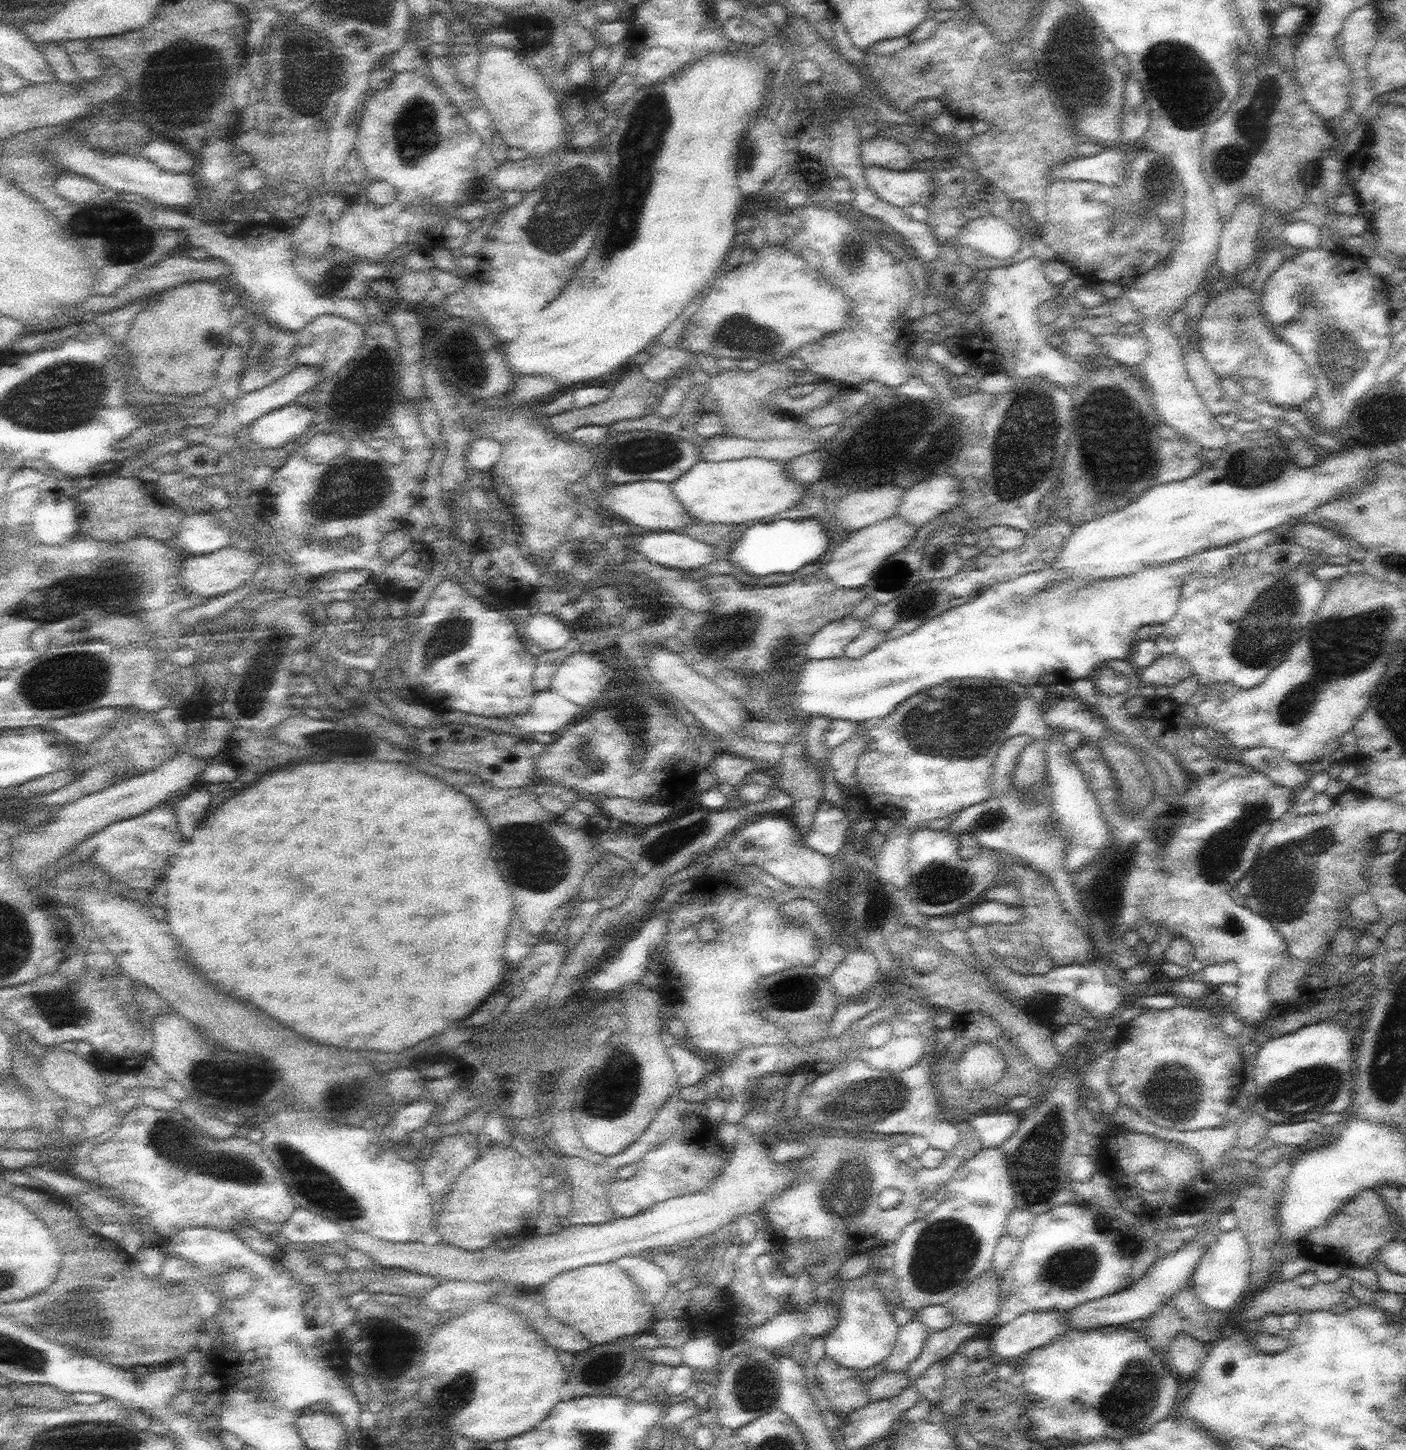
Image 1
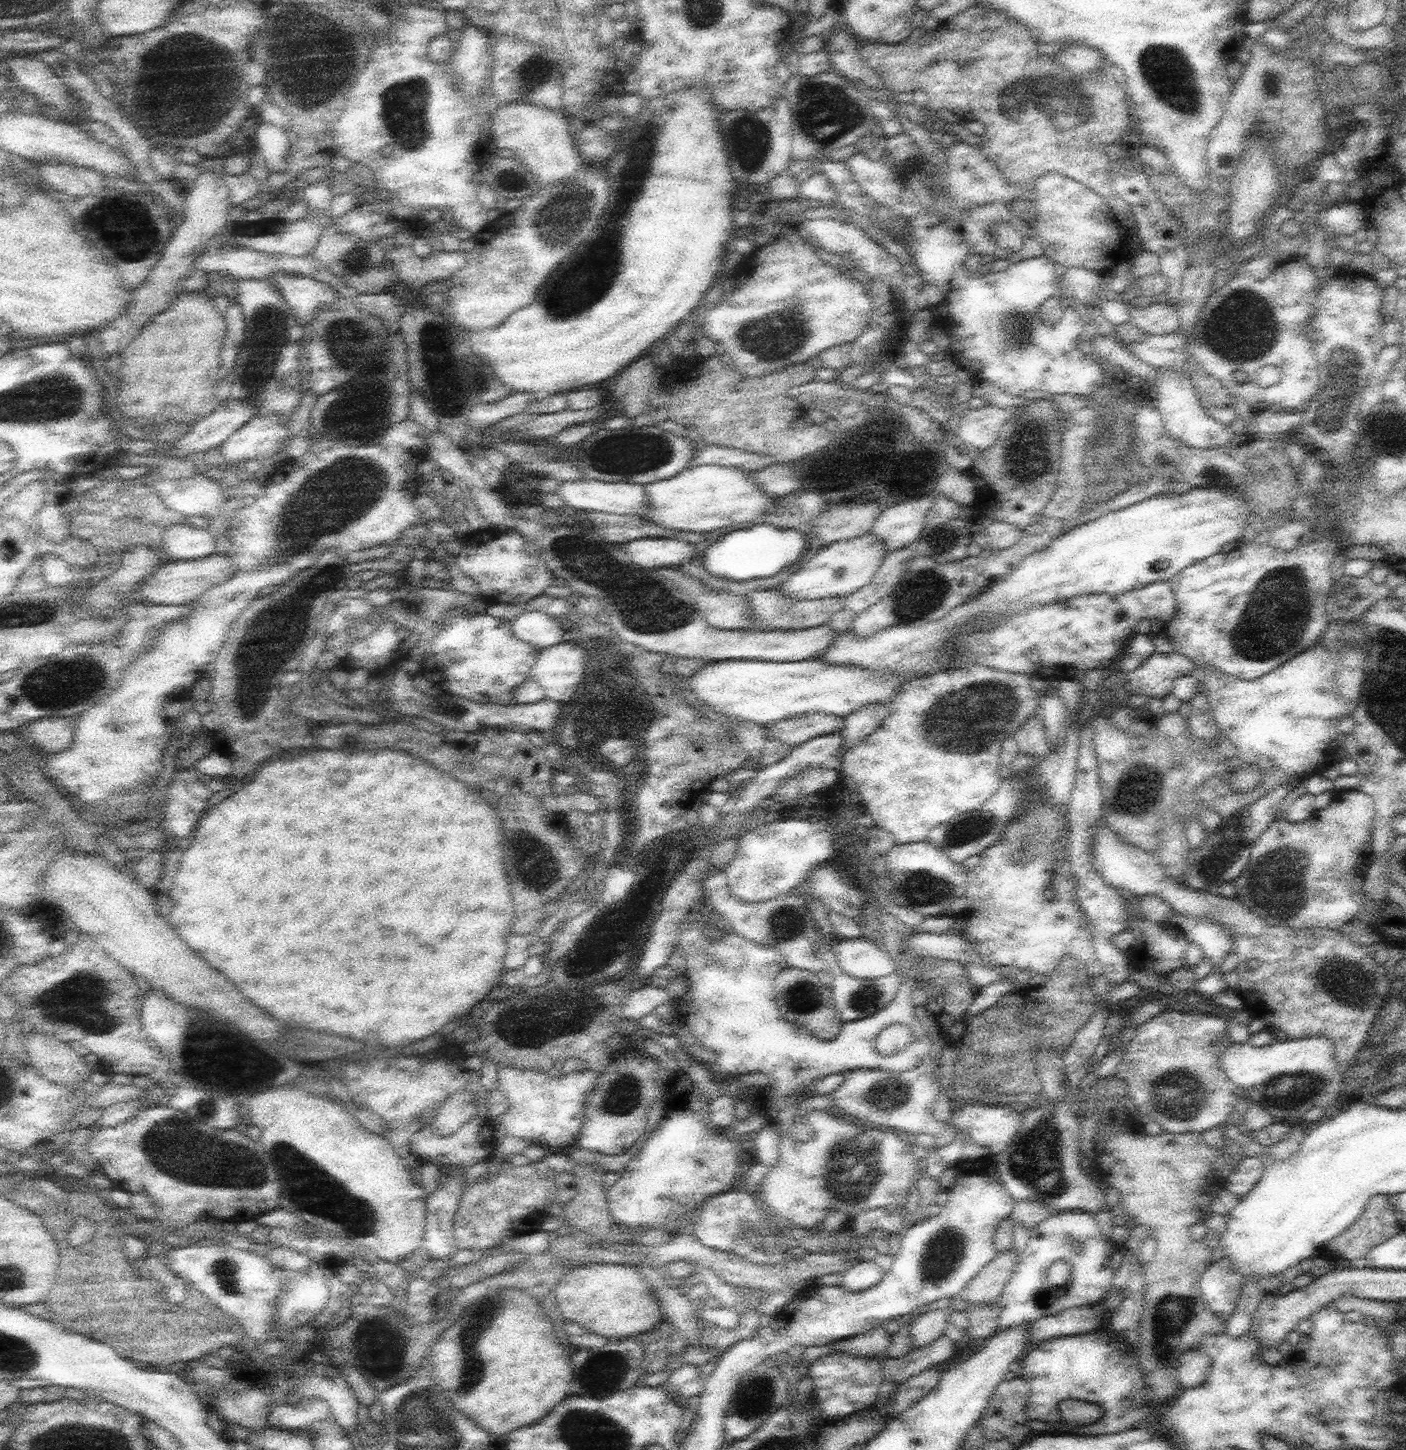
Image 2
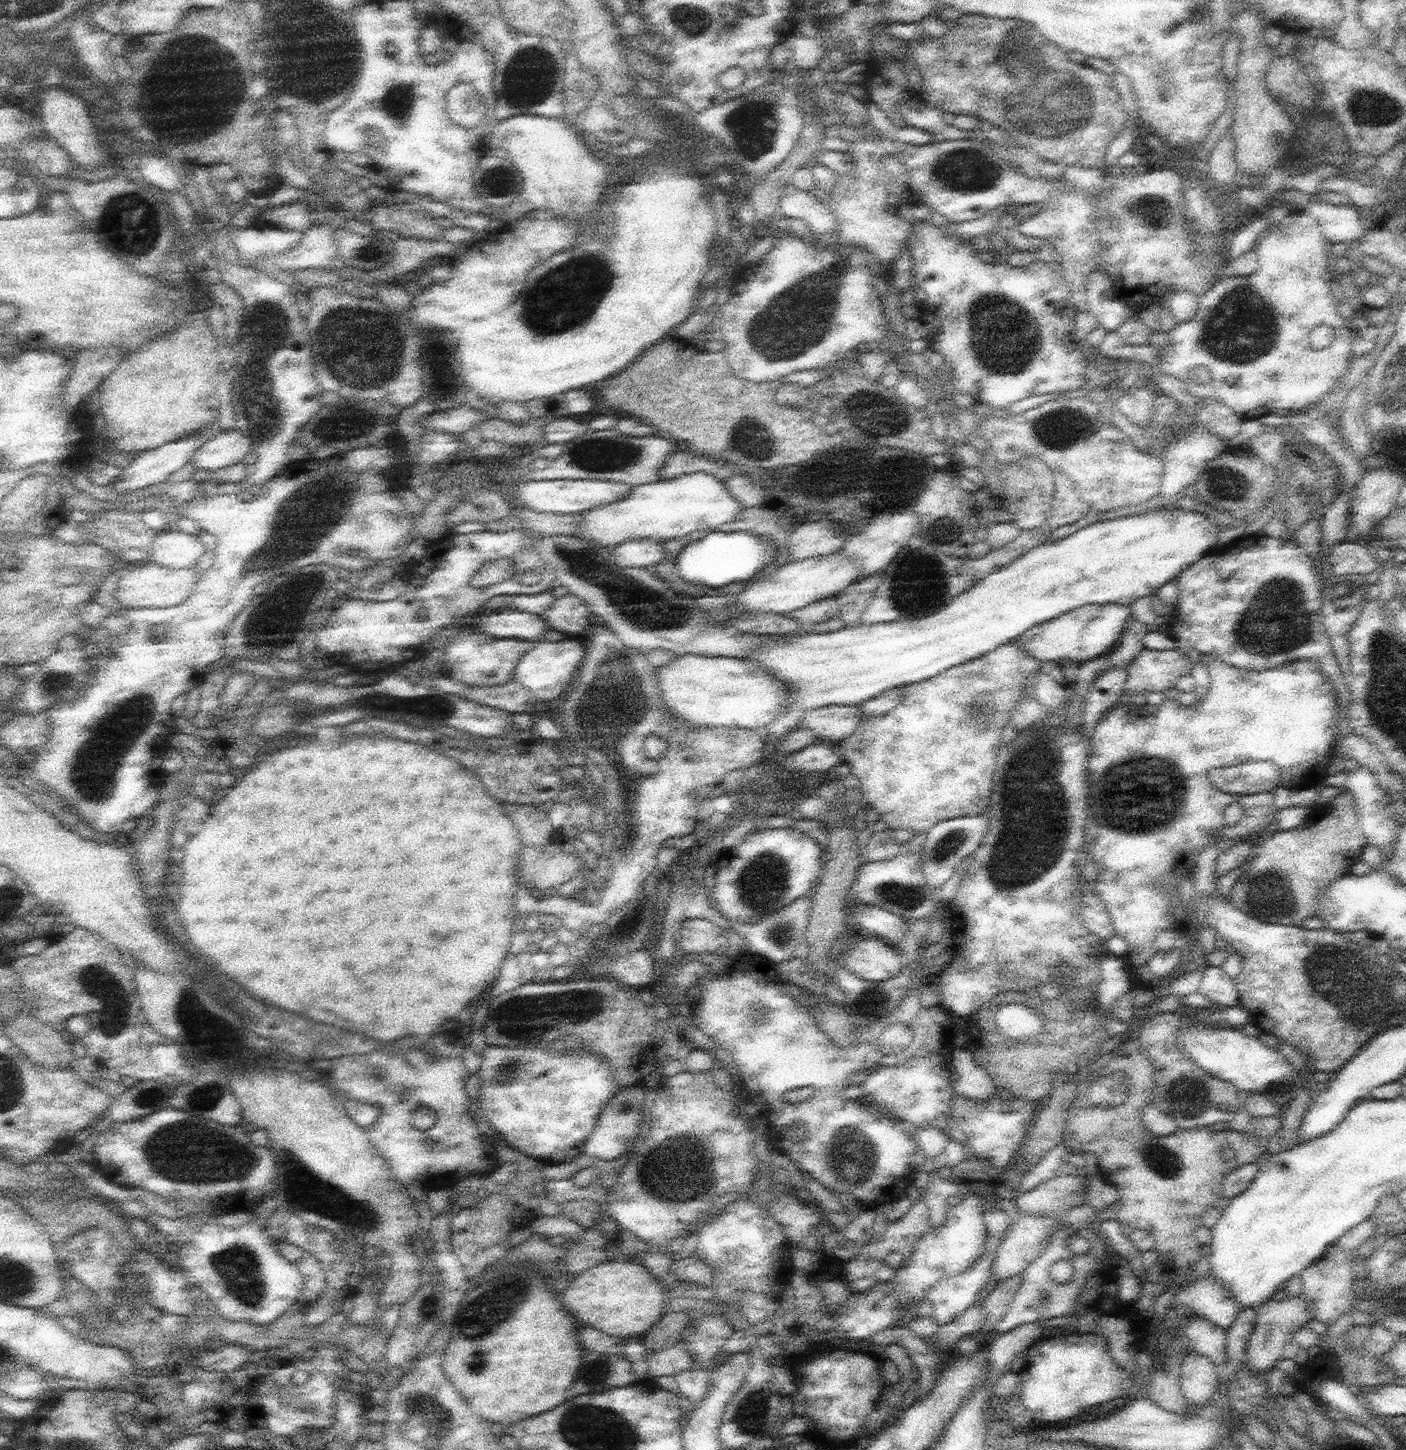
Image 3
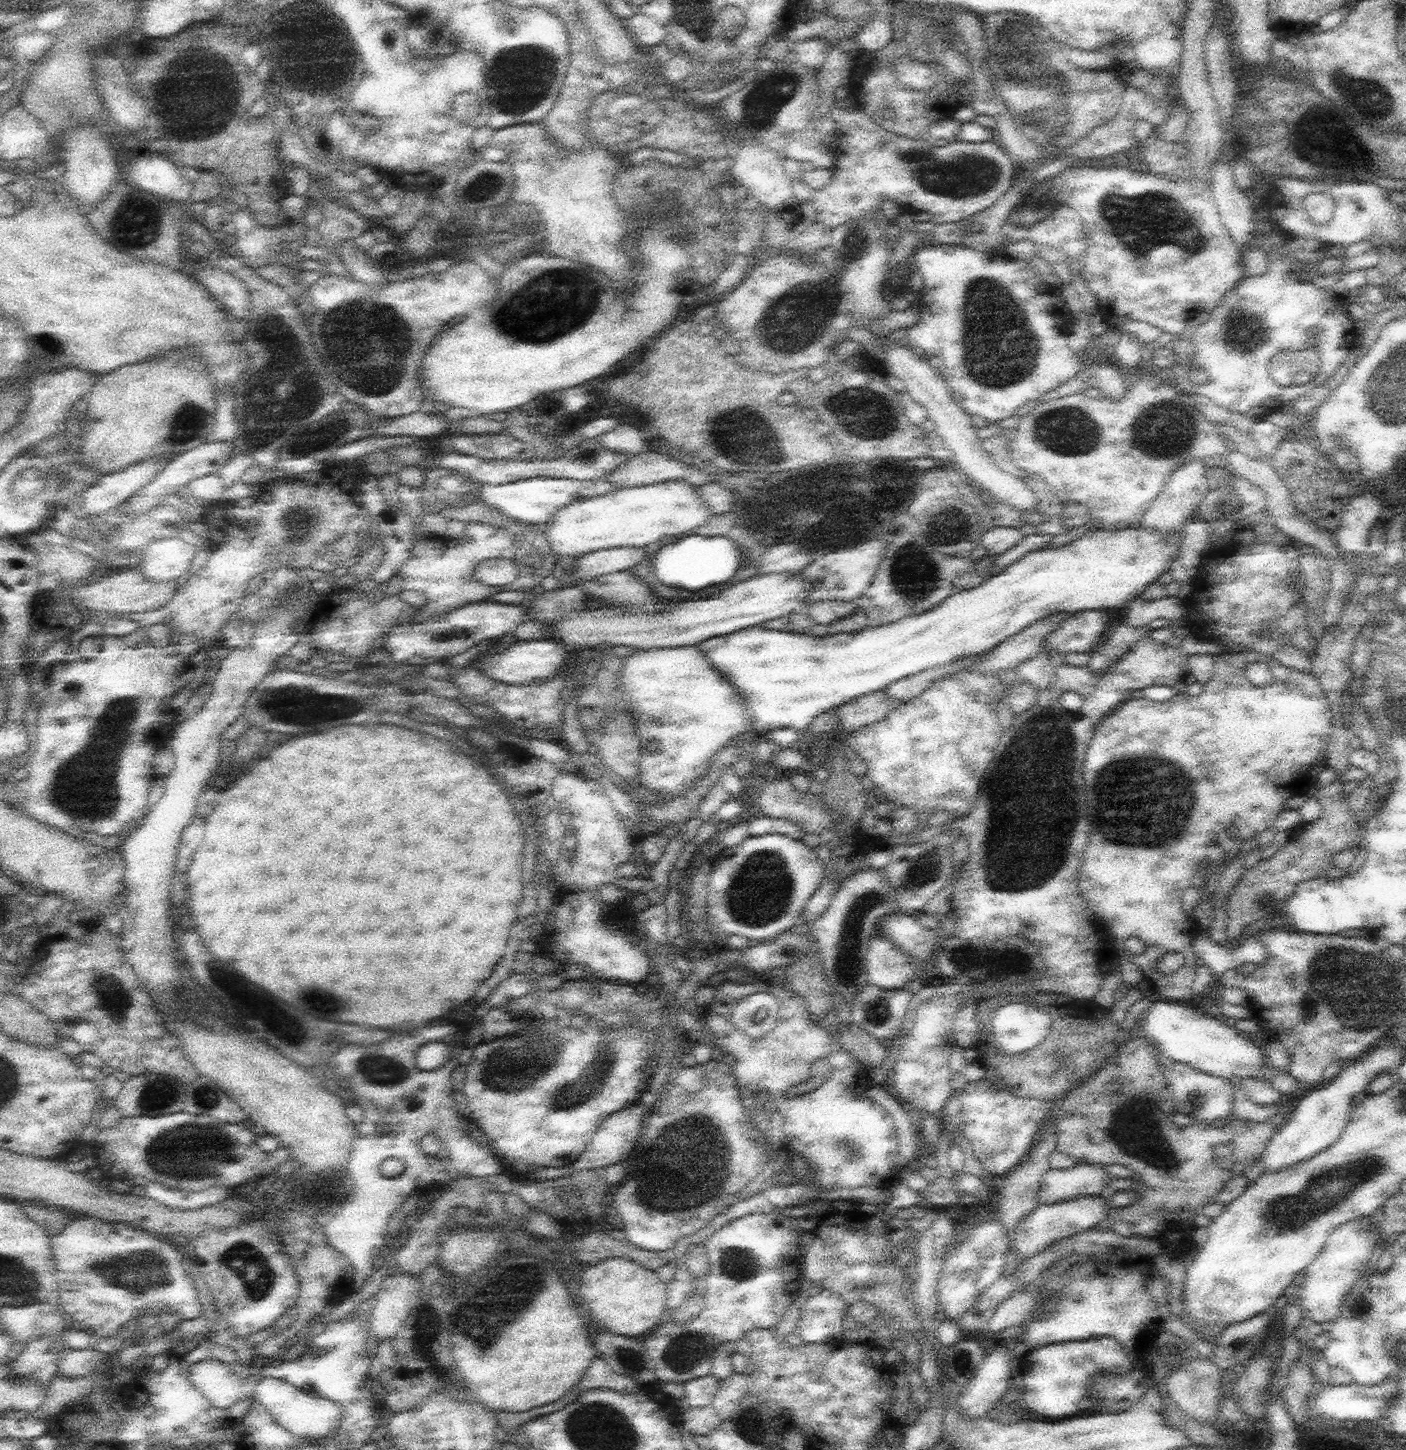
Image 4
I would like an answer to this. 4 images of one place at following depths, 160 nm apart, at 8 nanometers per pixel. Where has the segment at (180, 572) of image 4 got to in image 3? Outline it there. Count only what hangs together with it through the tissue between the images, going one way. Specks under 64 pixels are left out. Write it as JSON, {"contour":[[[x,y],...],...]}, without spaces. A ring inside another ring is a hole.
{"contour":[[[172,525],[156,535],[150,560],[178,570],[194,567],[205,554],[205,544],[199,535],[185,533]]]}

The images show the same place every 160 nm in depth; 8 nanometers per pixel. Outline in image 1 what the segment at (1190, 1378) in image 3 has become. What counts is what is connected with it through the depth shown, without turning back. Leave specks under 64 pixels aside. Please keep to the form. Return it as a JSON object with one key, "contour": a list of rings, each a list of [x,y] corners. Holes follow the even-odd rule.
{"contour":[[[1178,1334],[1178,1338],[1171,1342],[1168,1354],[1174,1373],[1191,1378],[1196,1376],[1207,1359],[1208,1347],[1188,1334]]]}

